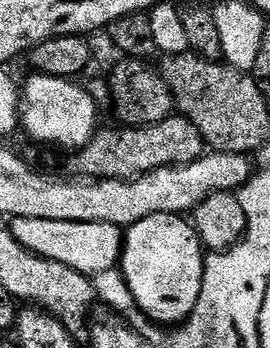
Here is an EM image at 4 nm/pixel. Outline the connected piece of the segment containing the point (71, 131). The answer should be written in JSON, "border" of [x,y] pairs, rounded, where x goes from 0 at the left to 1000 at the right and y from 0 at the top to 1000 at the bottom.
{"border":[[[126,213],[115,221],[115,230],[100,241],[85,239],[74,253],[74,356],[89,379],[96,368],[100,385],[156,414],[219,414],[222,422],[263,431],[311,422],[367,365],[363,310],[348,302],[344,282],[274,230],[193,224],[152,213]]]}

